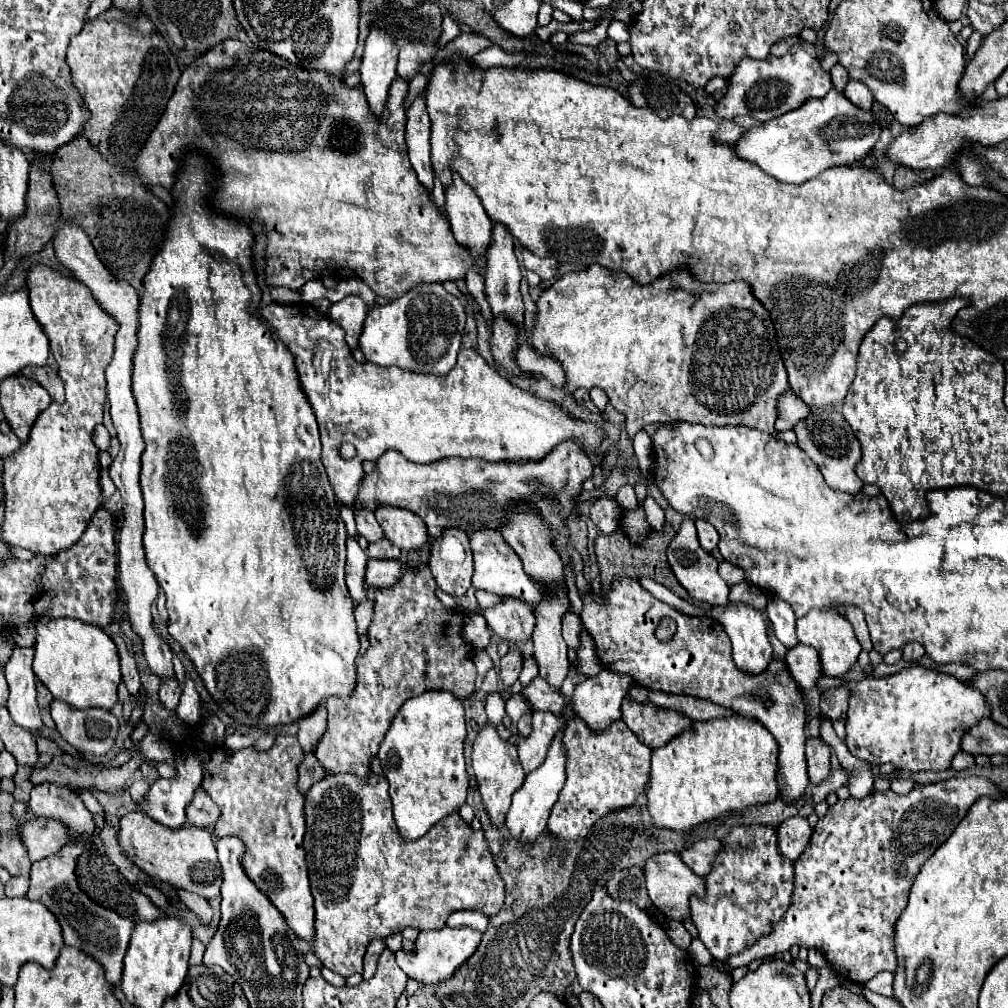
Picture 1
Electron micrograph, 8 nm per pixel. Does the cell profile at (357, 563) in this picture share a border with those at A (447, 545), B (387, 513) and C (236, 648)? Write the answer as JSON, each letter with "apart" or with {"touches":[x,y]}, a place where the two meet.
{"A":"apart","B":"apart","C":{"touches":[344,572]}}

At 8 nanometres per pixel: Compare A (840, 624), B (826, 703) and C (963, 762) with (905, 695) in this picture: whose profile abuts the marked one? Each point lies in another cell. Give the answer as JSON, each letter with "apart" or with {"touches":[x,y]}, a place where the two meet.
{"A":{"touches":[832,677]},"B":{"touches":[848,695]},"C":{"touches":[953,758]}}

